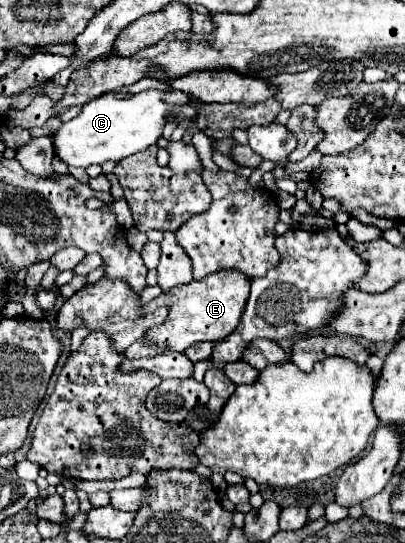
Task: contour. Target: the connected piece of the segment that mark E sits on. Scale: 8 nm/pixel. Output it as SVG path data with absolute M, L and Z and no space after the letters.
M221 271L221 275L209 275L209 279L173 287L173 291L159 295L157 299L153 299L143 307L143 315L147 315L149 309L159 309L159 307L169 309L167 319L145 333L147 341L161 349L183 353L187 347L195 343L201 341L215 343L225 339L225 335L233 333L237 327L237 319L245 309L245 299L249 299L249 287L251 281L245 279L245 275L237 275L237 271Z

